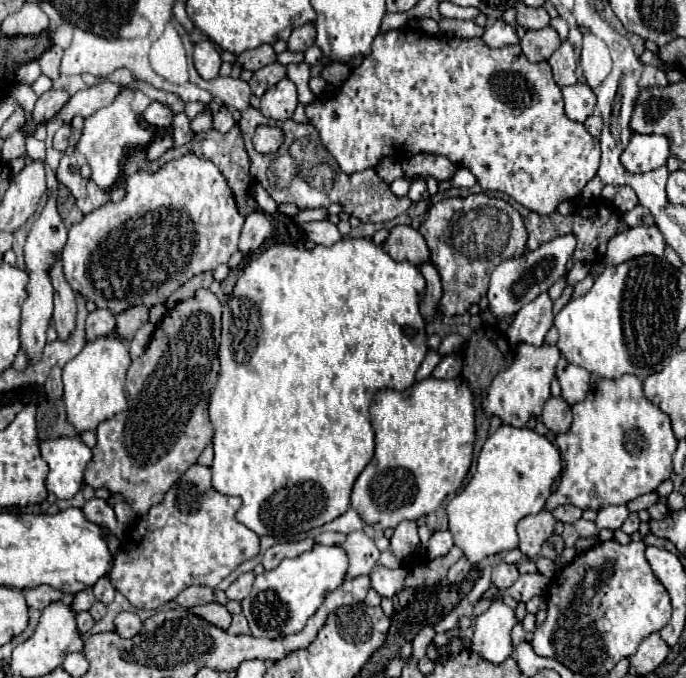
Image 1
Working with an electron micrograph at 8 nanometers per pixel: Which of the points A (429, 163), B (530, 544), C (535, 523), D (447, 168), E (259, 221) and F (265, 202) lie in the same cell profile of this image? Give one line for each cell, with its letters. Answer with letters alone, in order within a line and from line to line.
A D
B C
E
F

